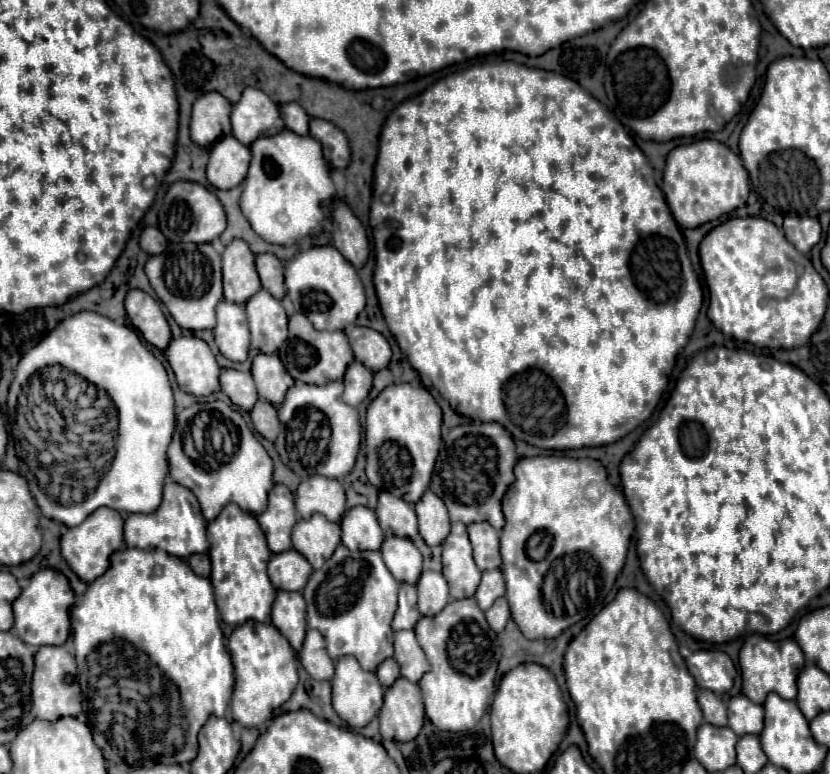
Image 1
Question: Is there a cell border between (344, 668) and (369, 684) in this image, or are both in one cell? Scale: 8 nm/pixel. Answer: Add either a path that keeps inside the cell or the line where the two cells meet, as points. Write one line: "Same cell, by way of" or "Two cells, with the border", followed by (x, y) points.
Same cell, by way of (356, 679)

